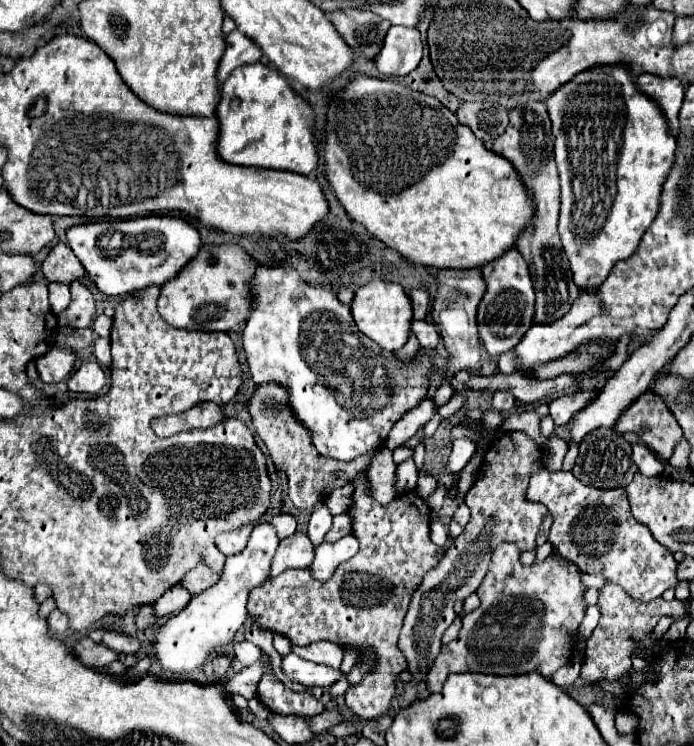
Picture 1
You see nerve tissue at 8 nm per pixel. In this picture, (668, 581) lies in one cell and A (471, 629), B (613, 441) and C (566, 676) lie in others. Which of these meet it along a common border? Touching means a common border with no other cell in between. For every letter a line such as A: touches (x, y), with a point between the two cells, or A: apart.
A: touches (570, 562)
B: touches (593, 485)
C: apart

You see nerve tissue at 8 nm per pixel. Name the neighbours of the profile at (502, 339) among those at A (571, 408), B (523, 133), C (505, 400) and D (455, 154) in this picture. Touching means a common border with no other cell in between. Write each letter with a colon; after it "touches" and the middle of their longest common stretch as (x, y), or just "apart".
A: apart
B: touches (530, 279)
C: apart
D: touches (497, 257)

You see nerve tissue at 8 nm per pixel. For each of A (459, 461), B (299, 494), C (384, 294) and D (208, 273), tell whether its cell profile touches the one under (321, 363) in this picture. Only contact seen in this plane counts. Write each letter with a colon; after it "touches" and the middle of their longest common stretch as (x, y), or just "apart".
A: apart
B: touches (308, 427)
C: touches (365, 335)
D: touches (250, 295)

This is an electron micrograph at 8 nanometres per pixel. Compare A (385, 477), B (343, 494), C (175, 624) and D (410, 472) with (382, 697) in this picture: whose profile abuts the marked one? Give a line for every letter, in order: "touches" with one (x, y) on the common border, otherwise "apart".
A: touches (376, 500)
B: touches (352, 496)
C: touches (251, 594)
D: touches (406, 492)

